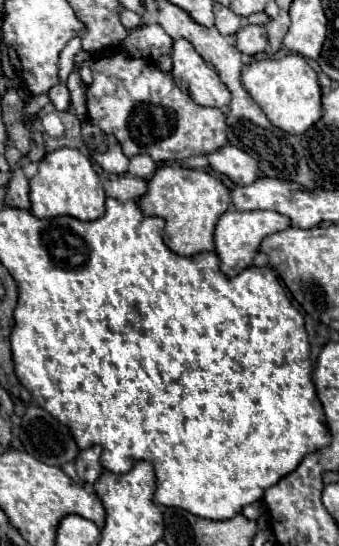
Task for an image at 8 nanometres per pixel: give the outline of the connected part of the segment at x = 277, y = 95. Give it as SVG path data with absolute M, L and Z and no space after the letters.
M300 54L252 62L242 72L242 84L254 98L254 102L262 108L262 112L268 116L268 120L288 134L304 134L322 116L320 84L316 72Z

